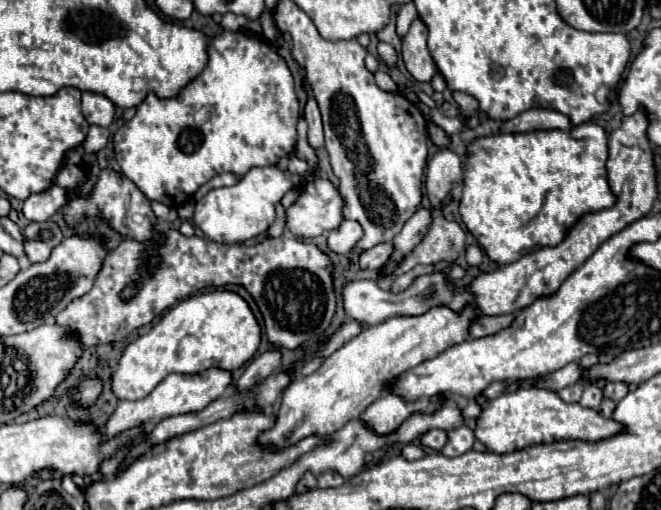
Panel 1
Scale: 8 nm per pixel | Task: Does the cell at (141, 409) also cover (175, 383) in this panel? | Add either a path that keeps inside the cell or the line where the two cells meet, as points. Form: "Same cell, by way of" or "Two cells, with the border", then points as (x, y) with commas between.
Same cell, by way of (164, 402)

